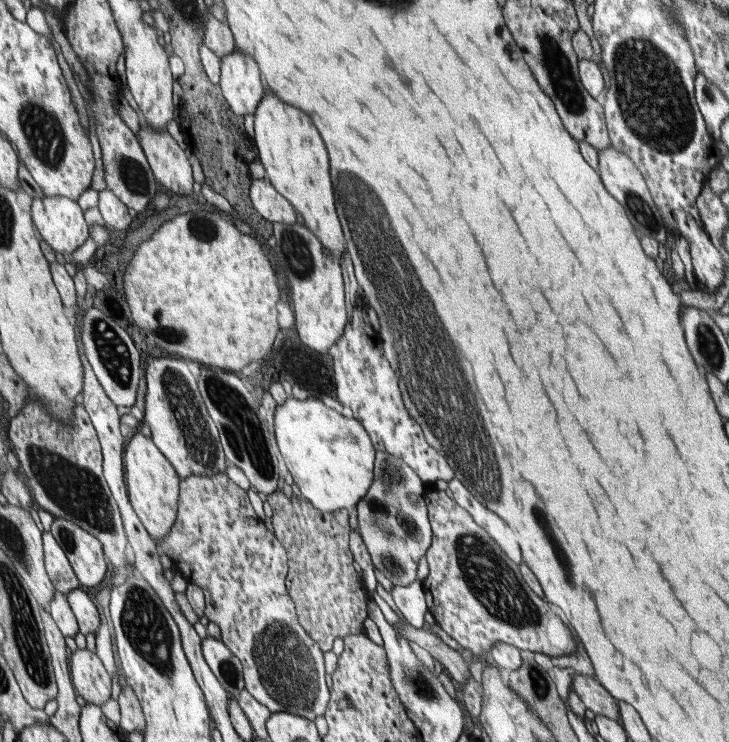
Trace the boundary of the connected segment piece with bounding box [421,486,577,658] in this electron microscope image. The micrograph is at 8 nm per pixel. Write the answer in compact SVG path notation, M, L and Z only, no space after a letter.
M427 486L425 502L431 524L431 544L425 552L429 574L421 584L429 598L427 610L435 618L435 624L461 648L483 658L497 640L519 650L547 654L549 658L571 656L577 650L577 642L567 626L551 612L549 604L521 582L517 564L497 548L495 540L473 522L467 510L435 486Z

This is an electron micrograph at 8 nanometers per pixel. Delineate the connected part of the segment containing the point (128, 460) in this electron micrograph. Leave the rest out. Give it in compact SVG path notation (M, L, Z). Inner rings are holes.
M135 434L125 442L123 448L123 480L127 488L127 500L137 514L143 528L159 538L171 530L177 518L177 504L179 504L179 476L173 468L173 464L161 454L161 450L153 444L151 438L145 438L141 434Z

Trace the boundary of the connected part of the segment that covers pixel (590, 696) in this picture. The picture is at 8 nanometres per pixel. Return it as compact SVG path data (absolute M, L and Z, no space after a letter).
M573 674L571 678L571 690L579 696L579 700L585 704L587 710L593 714L603 714L615 722L619 722L619 708L613 696L593 678L585 674Z

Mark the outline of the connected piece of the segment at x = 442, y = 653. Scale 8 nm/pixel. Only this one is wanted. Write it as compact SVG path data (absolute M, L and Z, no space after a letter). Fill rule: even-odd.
M399 620L399 622L393 624L393 632L399 634L401 638L405 638L407 642L415 642L419 648L427 650L433 656L433 660L437 660L443 666L443 670L447 670L449 676L455 682L465 682L469 678L469 670L463 664L463 660L459 658L459 652L451 650L449 646L445 646L439 640L439 636L429 632L427 626L425 628L413 628L405 620Z

